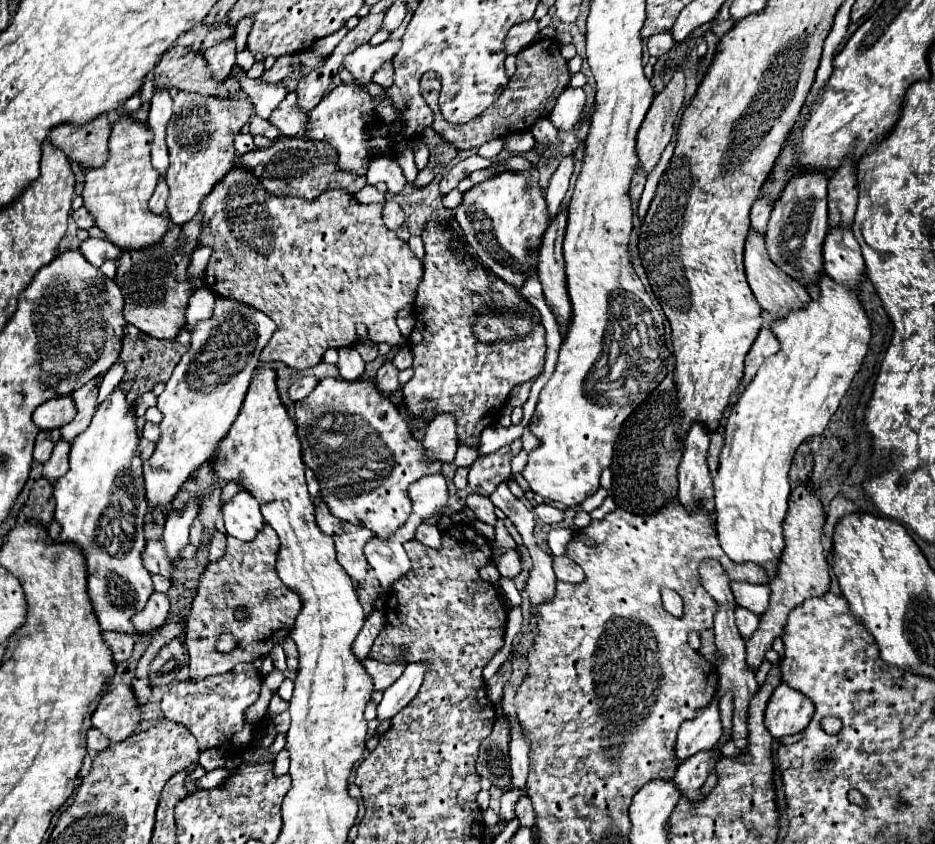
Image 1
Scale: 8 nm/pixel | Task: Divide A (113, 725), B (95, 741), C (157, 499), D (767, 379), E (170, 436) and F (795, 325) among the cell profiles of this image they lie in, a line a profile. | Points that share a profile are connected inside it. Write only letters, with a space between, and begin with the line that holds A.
A
B
C E
D F

